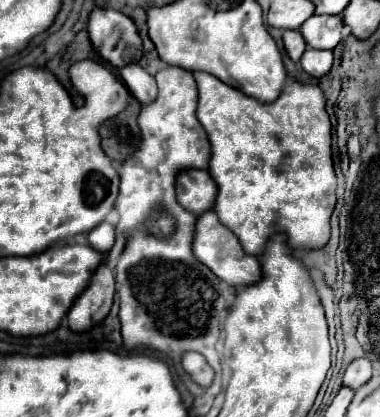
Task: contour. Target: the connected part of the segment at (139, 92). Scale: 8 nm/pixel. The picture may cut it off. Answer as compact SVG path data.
M130 63L120 69L120 77L124 79L130 93L144 105L144 101L152 101L156 97L156 81L150 73L146 73L138 63Z

